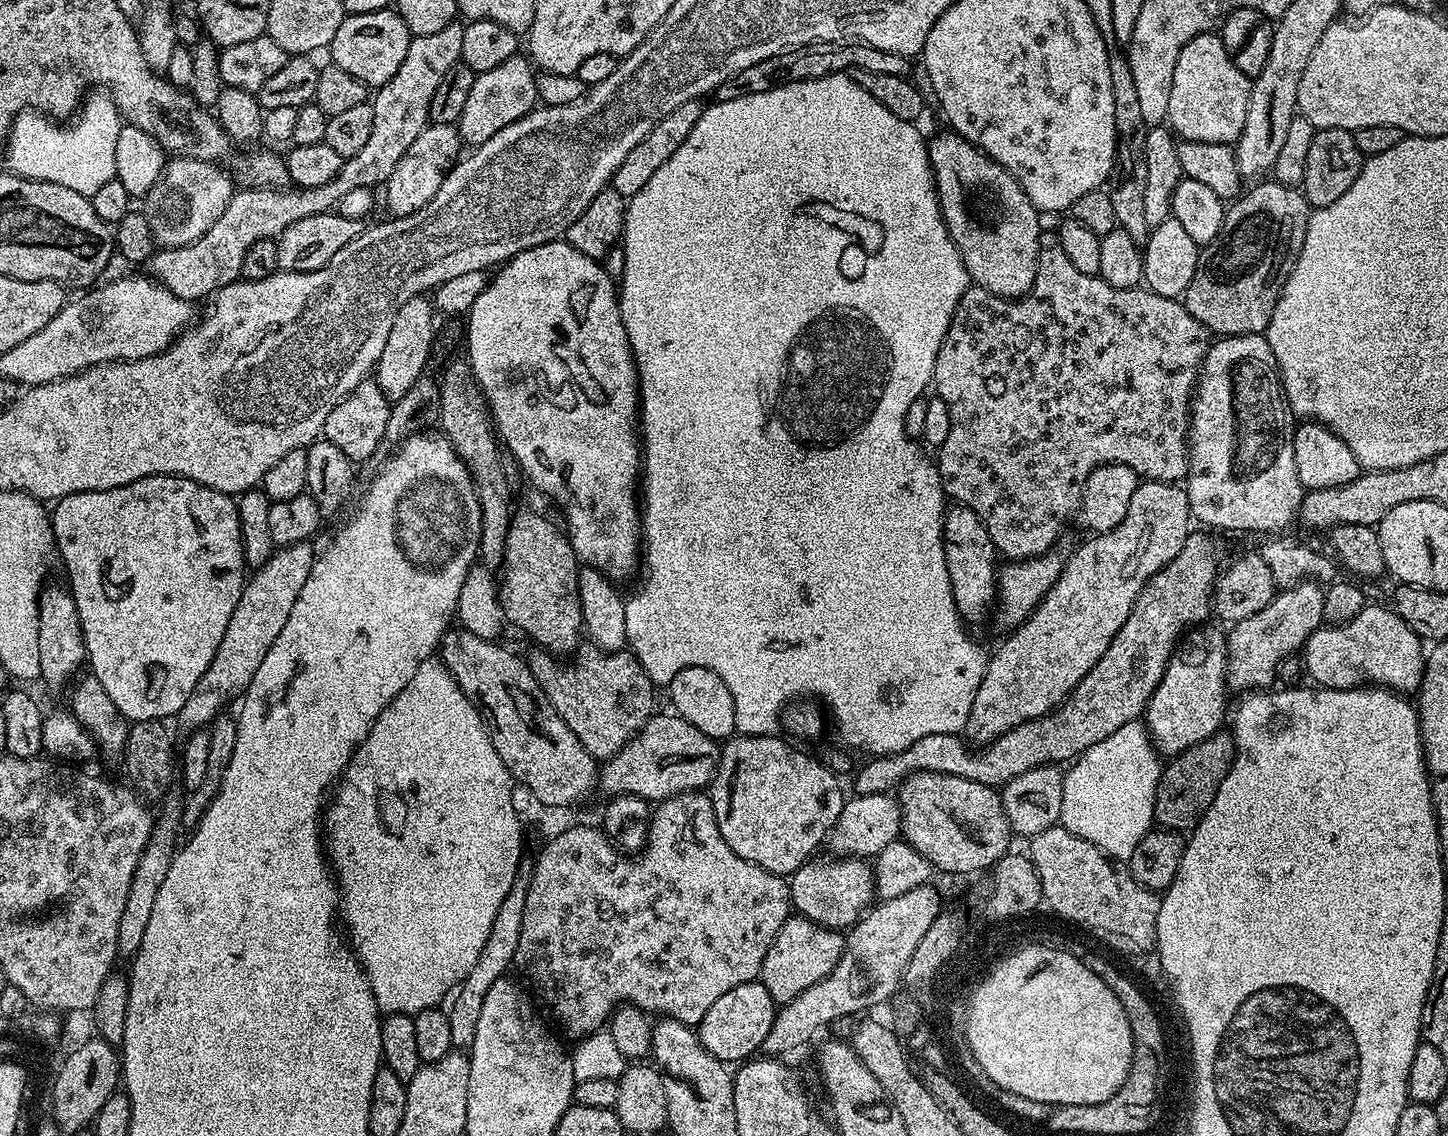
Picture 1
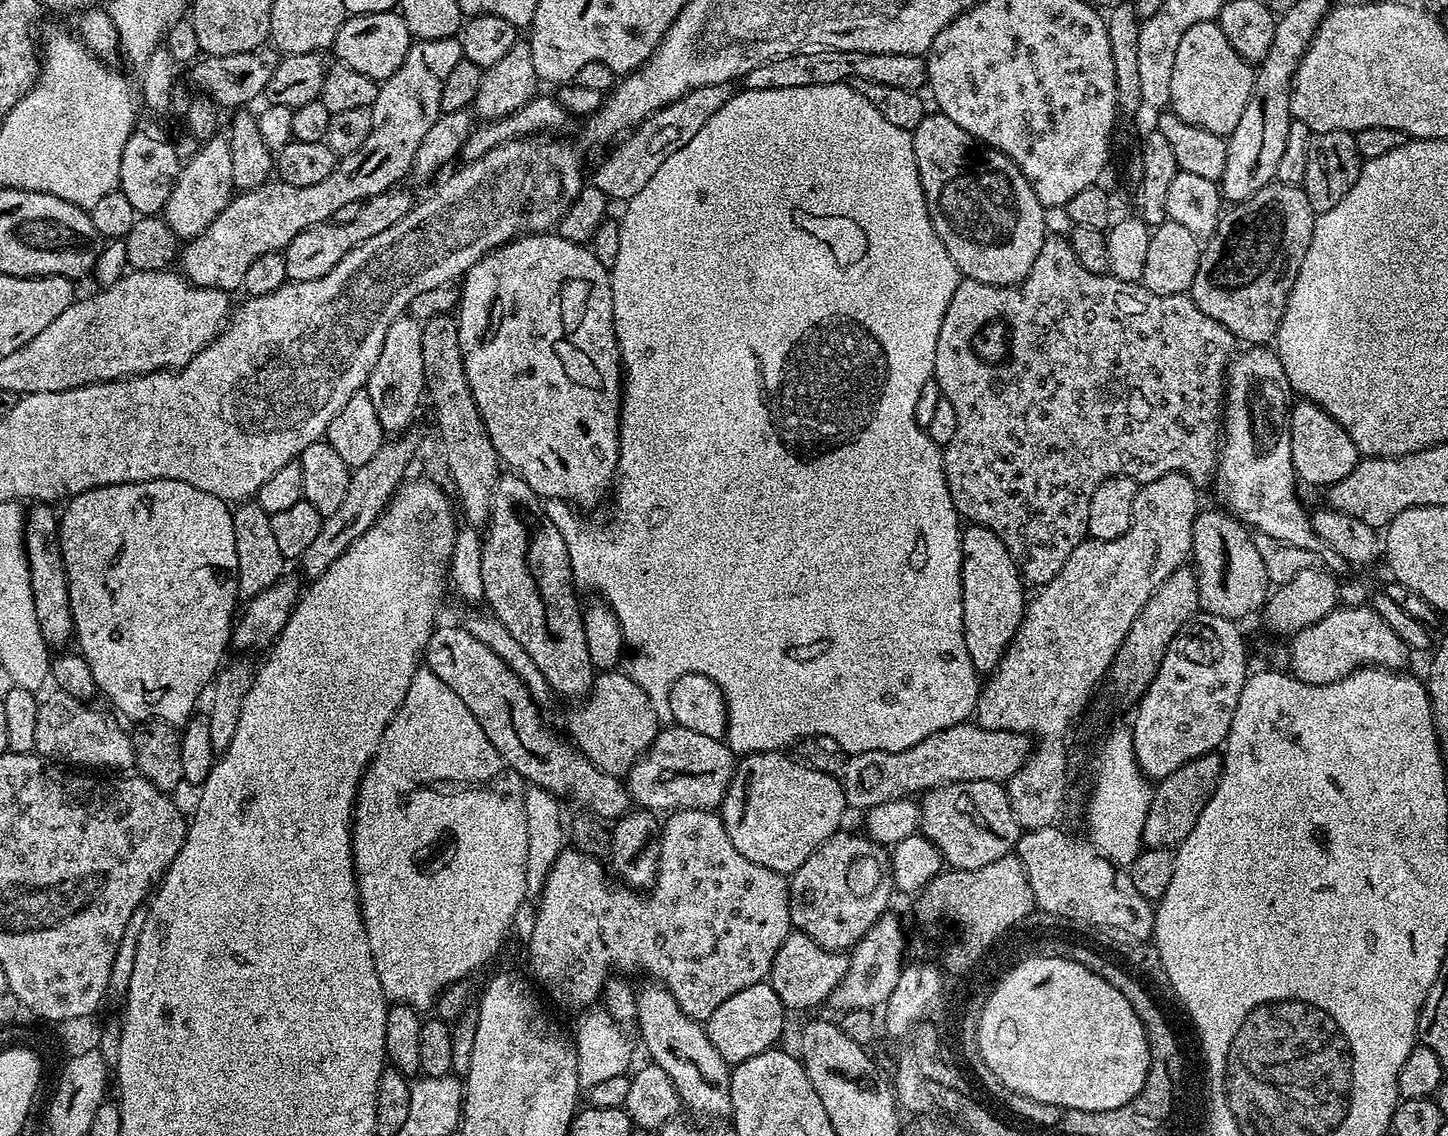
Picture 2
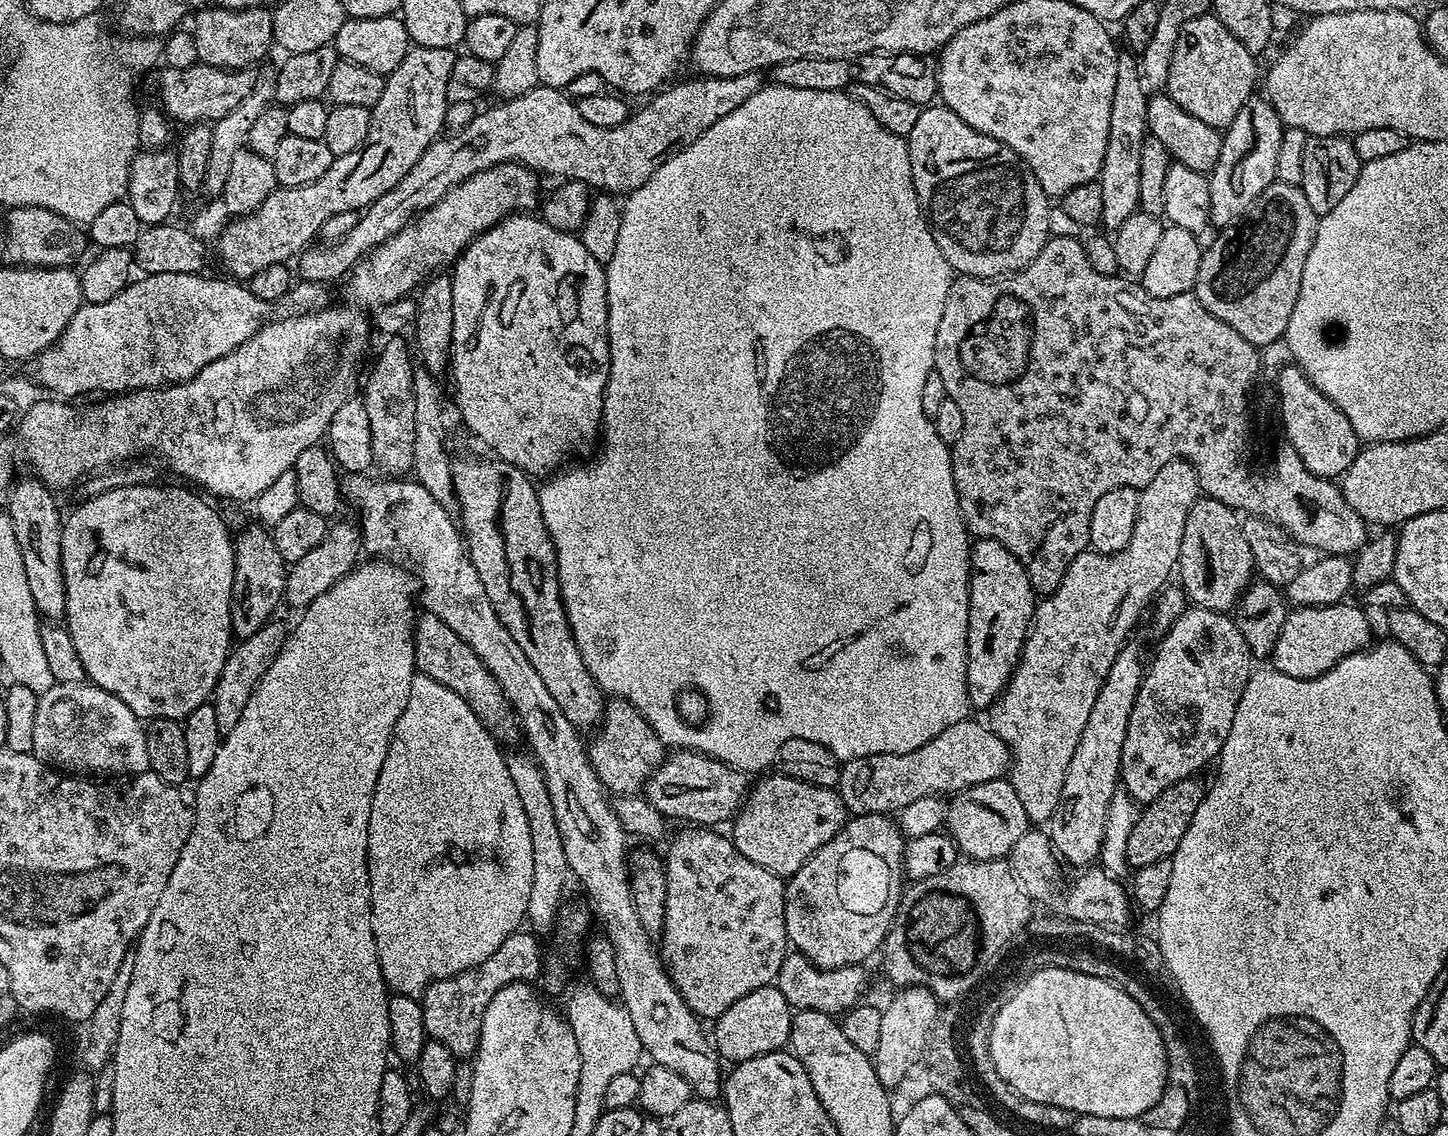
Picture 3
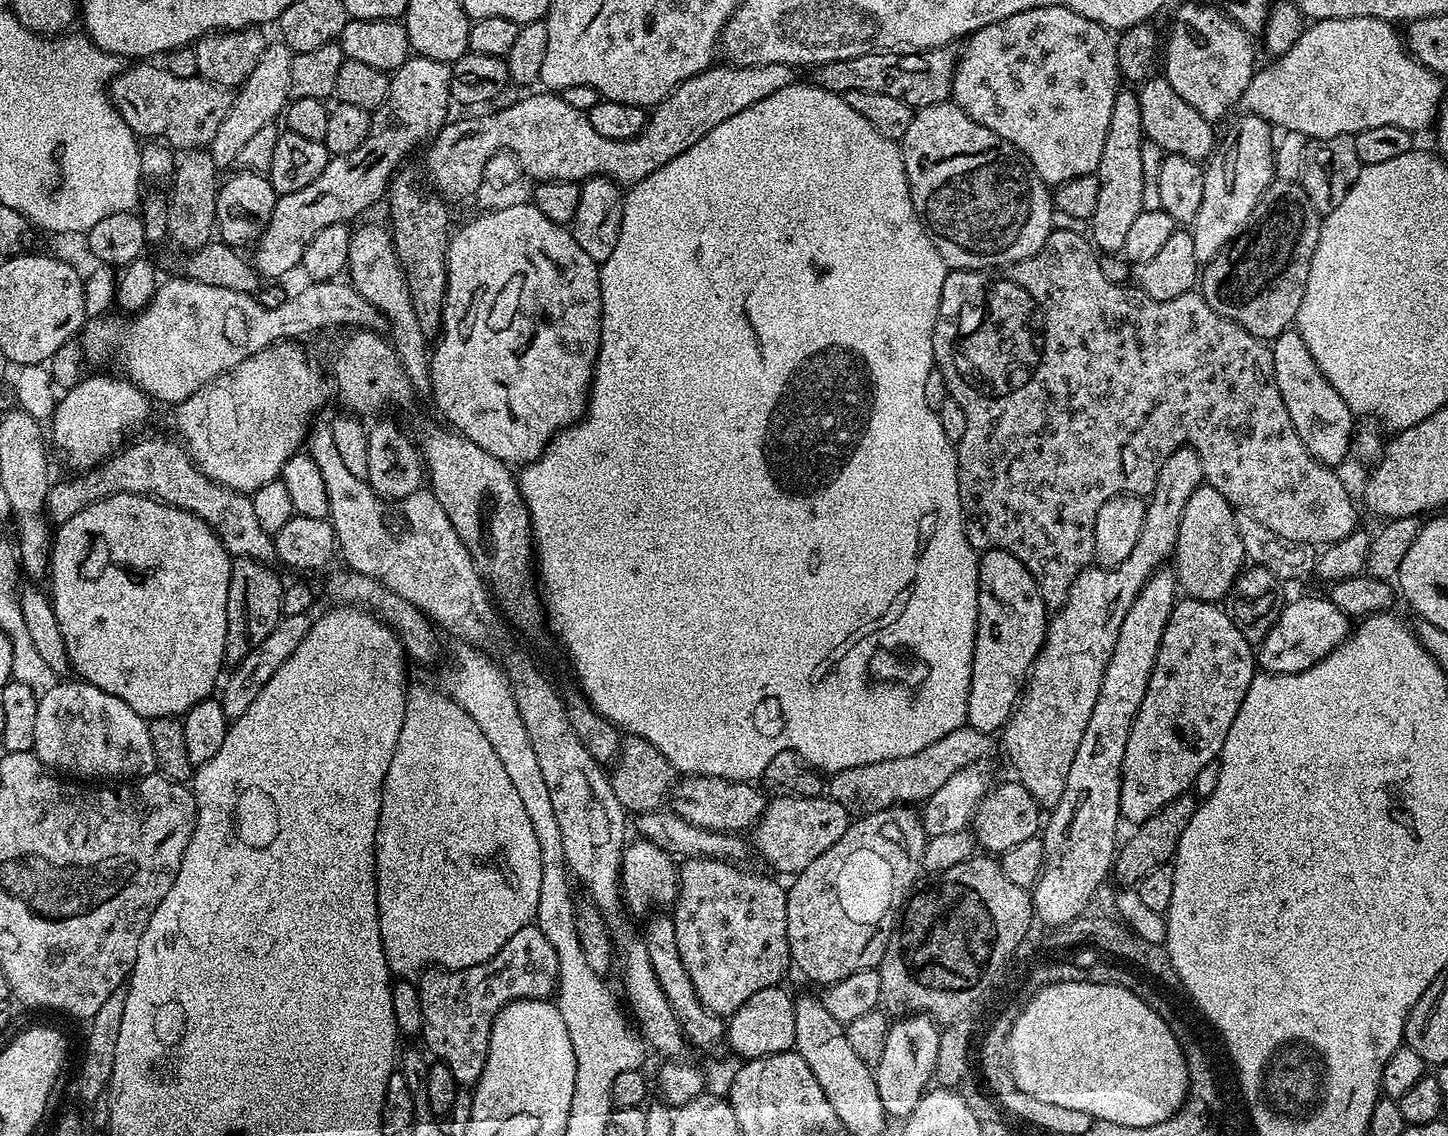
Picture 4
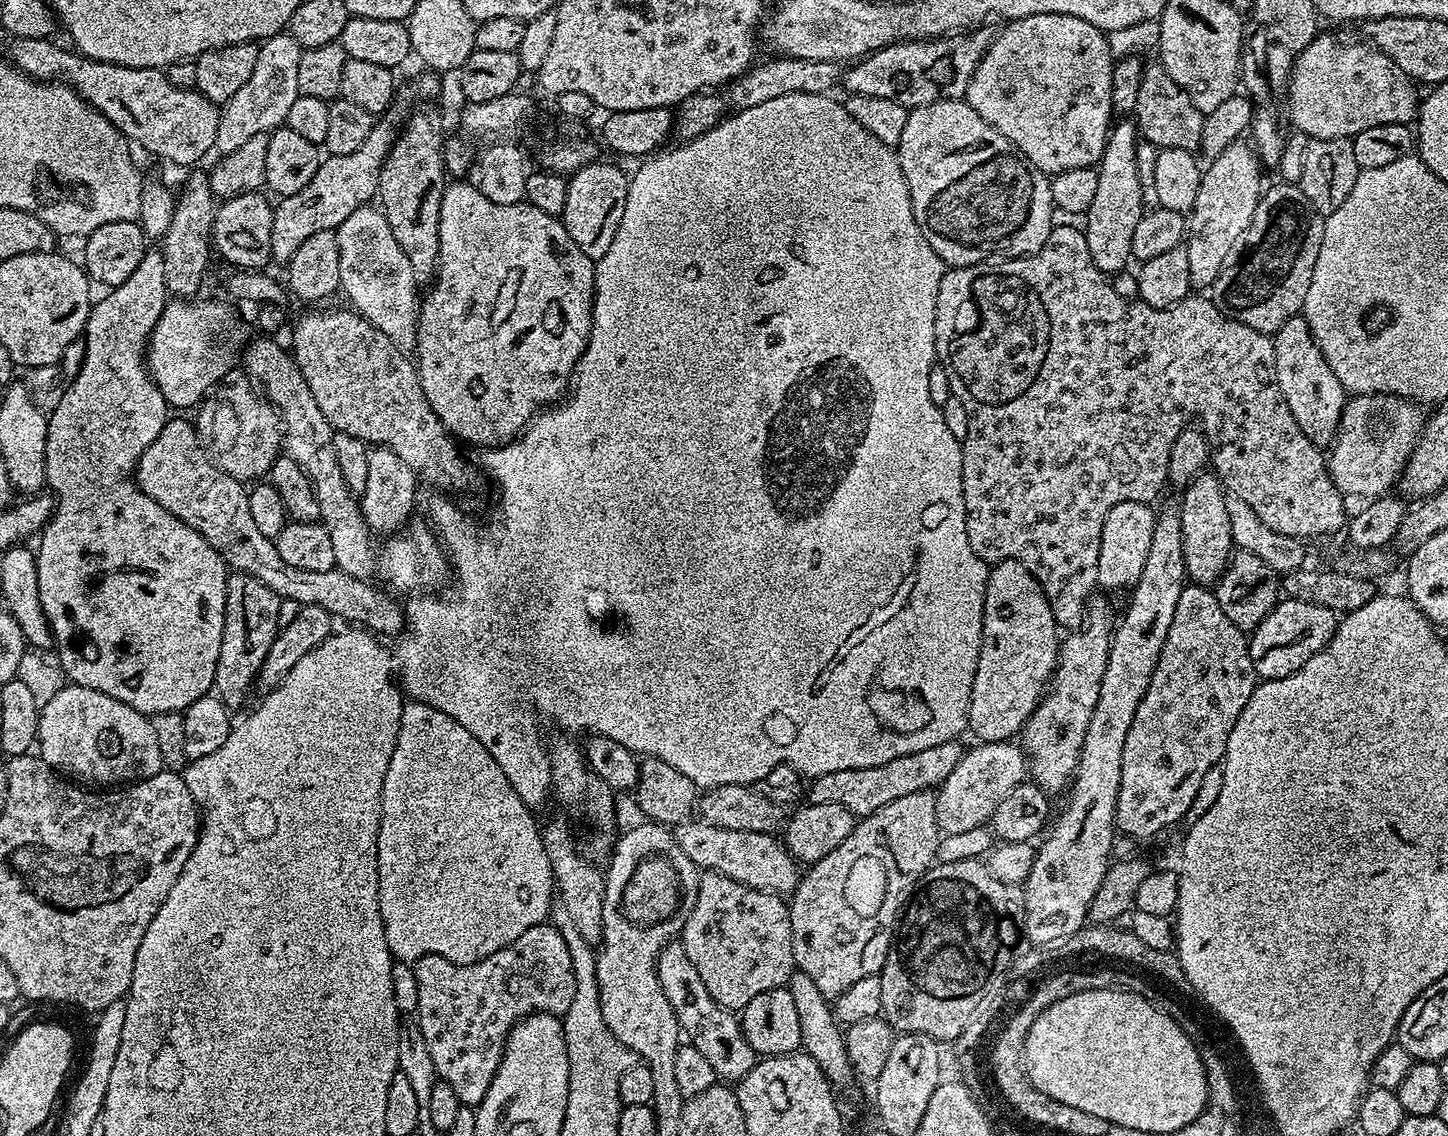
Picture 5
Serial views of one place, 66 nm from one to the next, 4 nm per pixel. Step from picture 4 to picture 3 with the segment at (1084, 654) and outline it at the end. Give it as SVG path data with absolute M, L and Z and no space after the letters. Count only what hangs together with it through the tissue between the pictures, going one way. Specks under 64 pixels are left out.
M1190 461L1166 462L1166 466L1154 474L1154 482L1150 482L1140 492L1138 518L1134 522L1134 534L1130 542L1126 542L1126 546L1114 555L1102 555L1101 552L1091 550L1083 552L1074 558L1055 591L1037 603L1020 661L1003 695L988 710L998 712L996 724L991 724L989 728L1012 750L1012 767L1009 768L1008 779L1016 789L1031 823L1044 824L1051 821L1061 800L1066 771L1069 770L1078 739L1090 718L1106 674L1124 645L1129 643L1131 636L1128 635L1139 622L1144 607L1146 612L1157 593L1169 583L1168 575L1177 571L1182 533L1186 531L1186 514L1190 514L1194 502L1201 499L1201 496L1198 474Z

